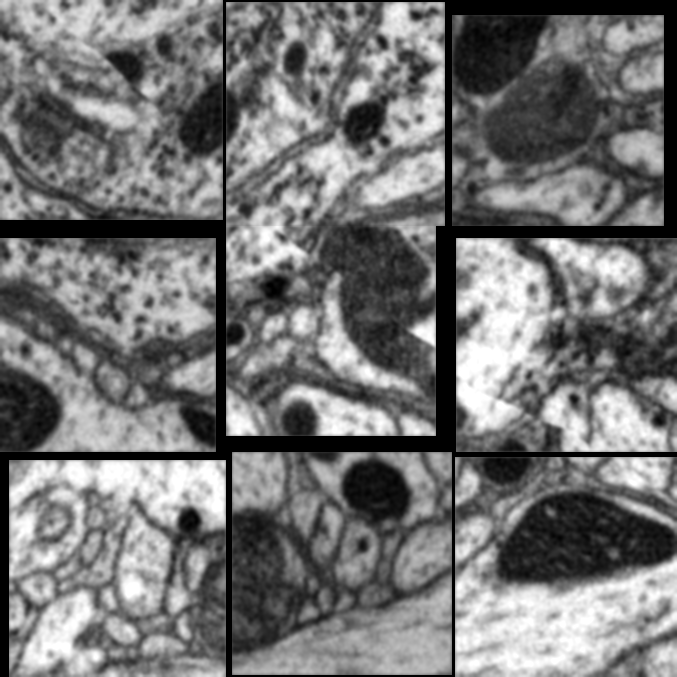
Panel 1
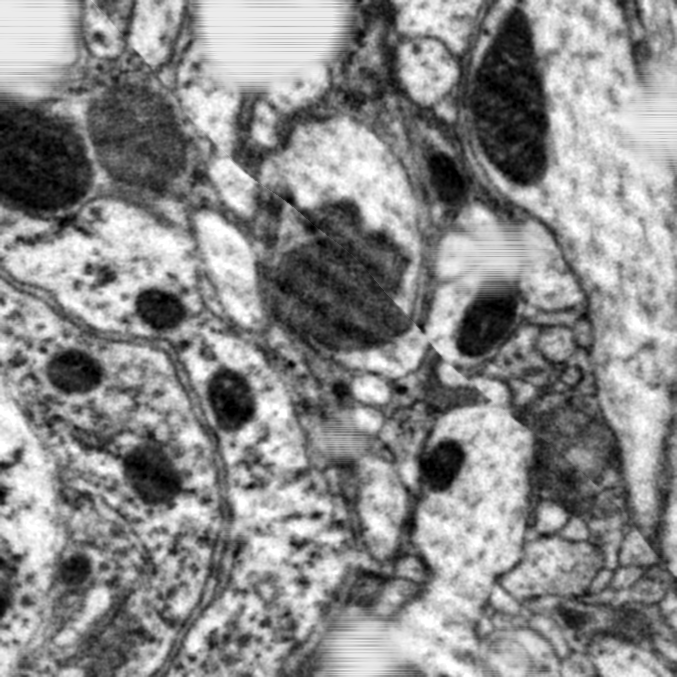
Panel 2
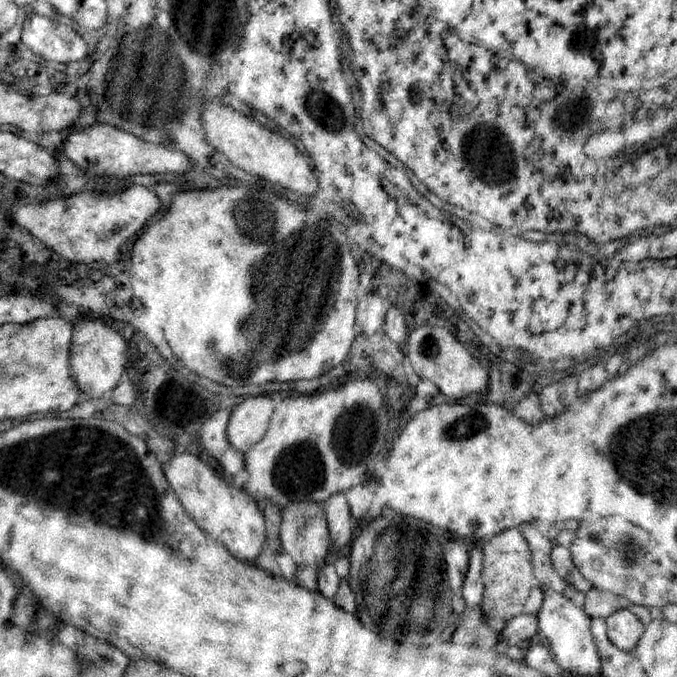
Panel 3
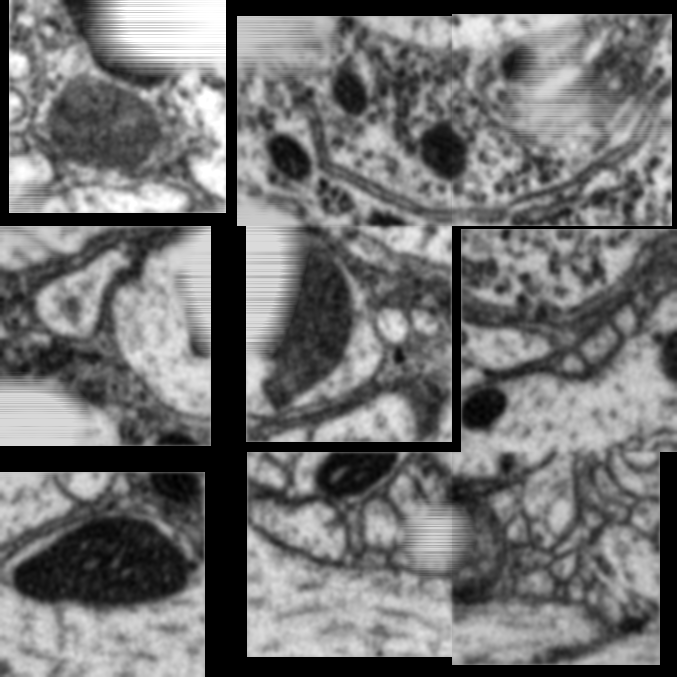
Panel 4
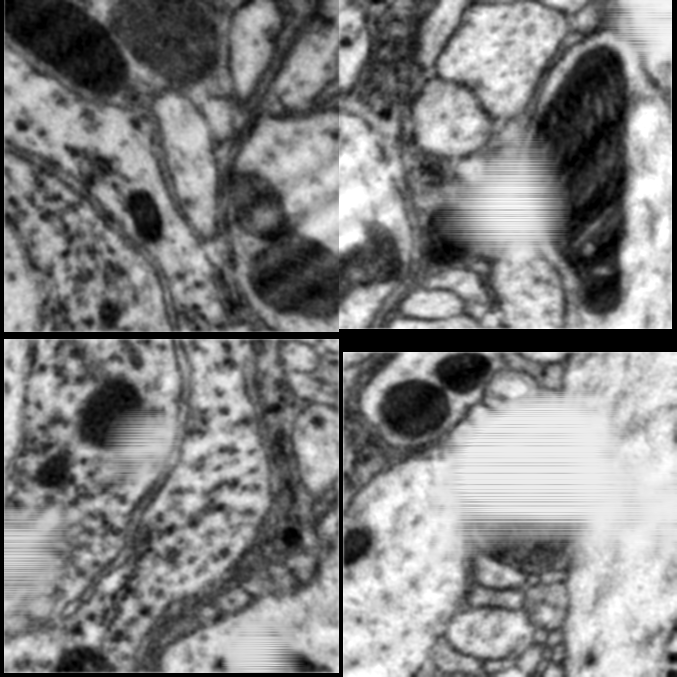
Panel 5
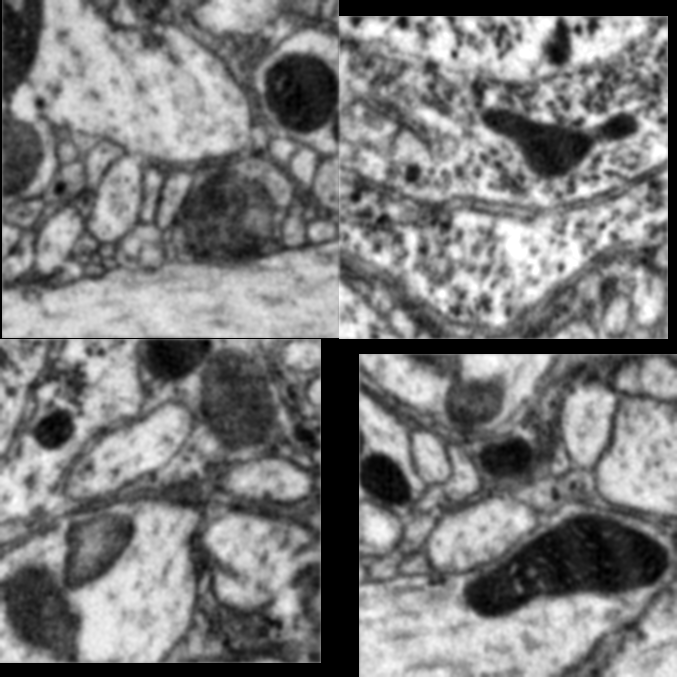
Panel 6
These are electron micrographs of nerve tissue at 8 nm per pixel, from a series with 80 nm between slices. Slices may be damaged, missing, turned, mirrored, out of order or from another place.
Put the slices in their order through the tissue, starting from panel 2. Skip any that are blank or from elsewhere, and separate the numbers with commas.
2, 4, 1, 3, 5, 6

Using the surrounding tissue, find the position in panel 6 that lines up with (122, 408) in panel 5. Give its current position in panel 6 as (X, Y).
(558, 160)

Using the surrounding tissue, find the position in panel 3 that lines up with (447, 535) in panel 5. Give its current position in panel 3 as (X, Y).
(433, 502)

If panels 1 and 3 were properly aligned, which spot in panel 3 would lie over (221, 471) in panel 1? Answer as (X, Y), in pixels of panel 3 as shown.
(446, 478)

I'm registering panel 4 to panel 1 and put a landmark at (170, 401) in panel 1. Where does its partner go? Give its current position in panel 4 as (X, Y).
(530, 366)

